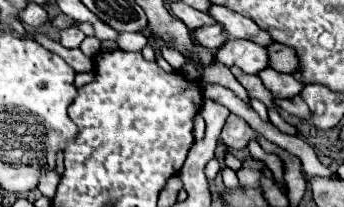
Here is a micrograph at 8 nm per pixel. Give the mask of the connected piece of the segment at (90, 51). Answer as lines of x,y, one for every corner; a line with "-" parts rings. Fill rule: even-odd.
86,37
81,43
80,49
86,56
93,58
101,50
101,42
95,37

